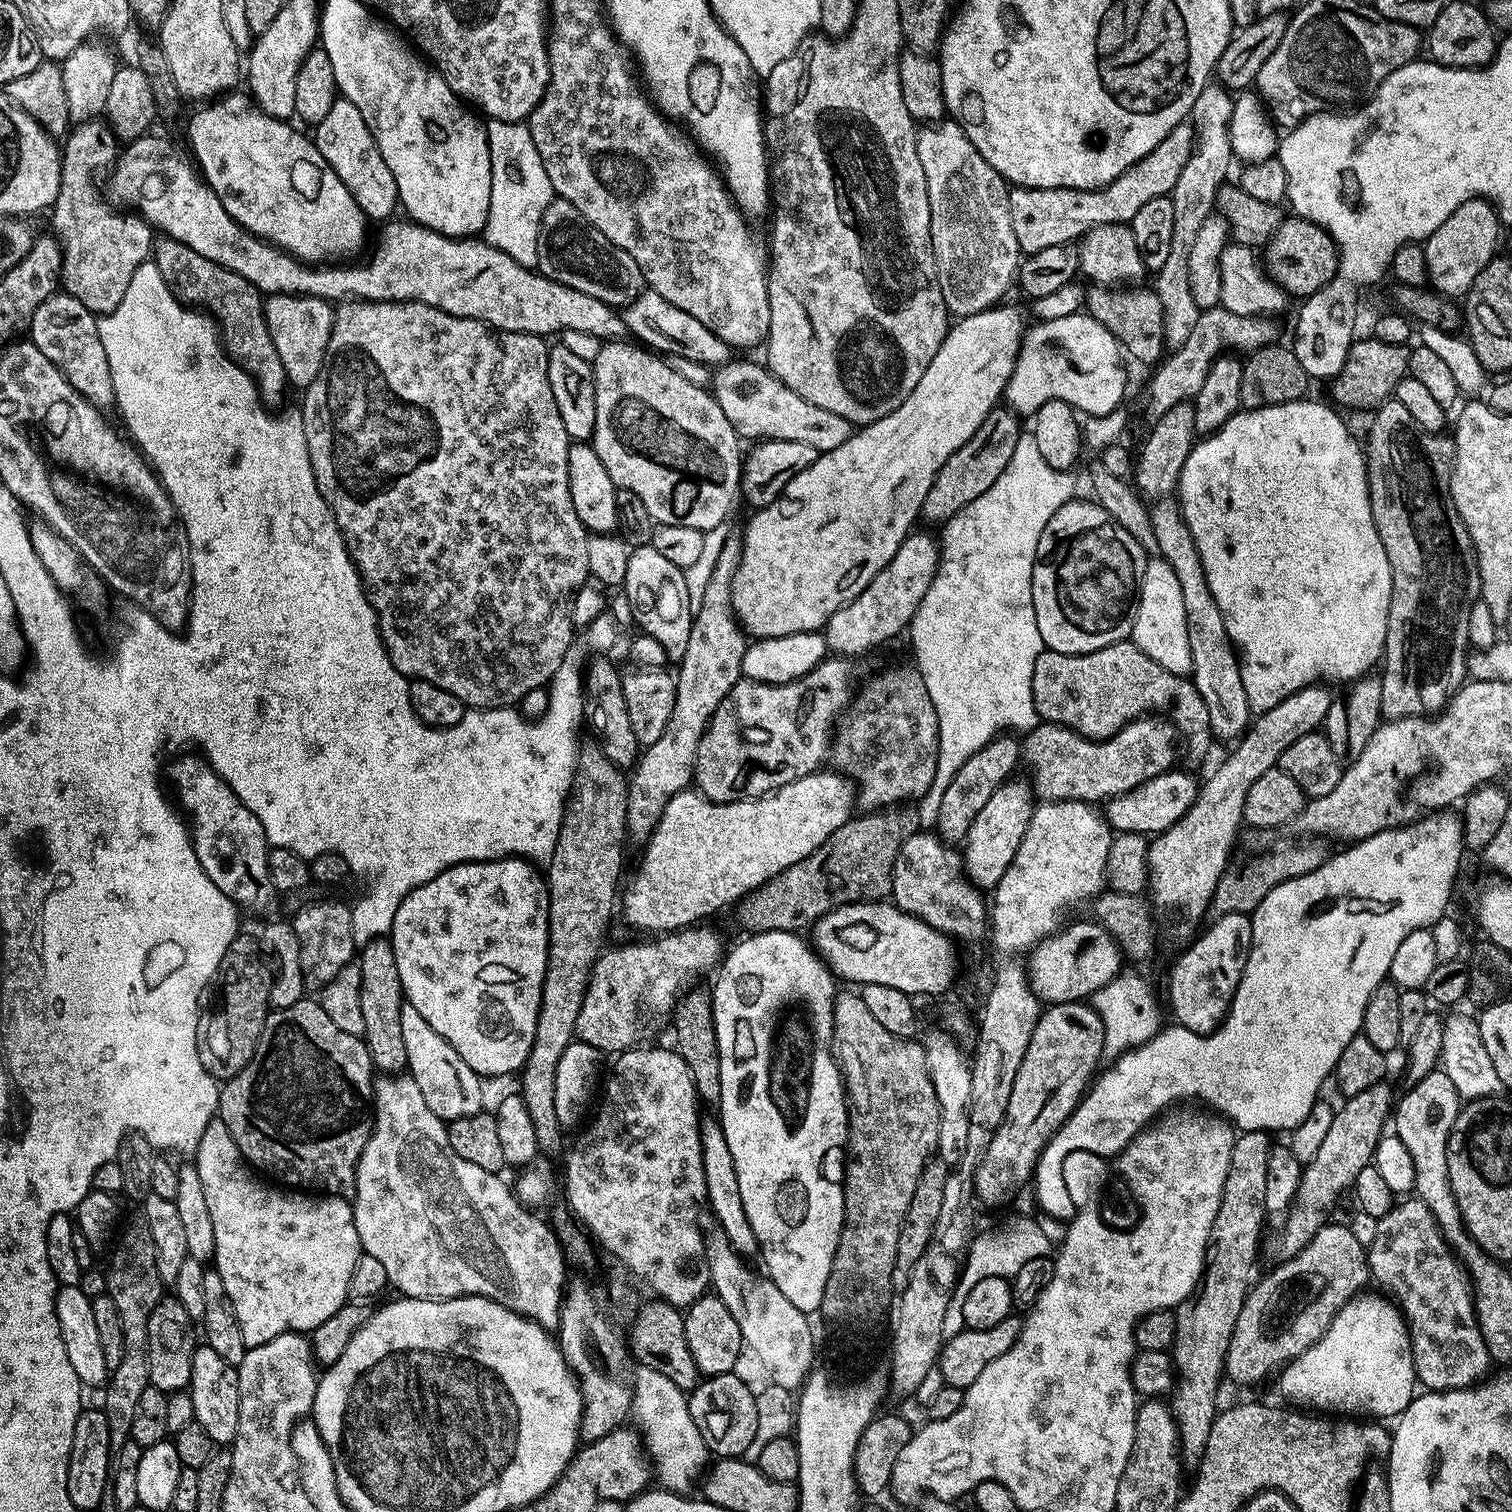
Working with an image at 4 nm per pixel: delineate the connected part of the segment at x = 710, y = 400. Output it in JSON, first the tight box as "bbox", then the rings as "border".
{"bbox":[591,338,741,532],"border":[[[621,338],[601,343],[596,359],[591,361],[594,374],[592,449],[602,458],[602,466],[606,466],[606,474],[610,474],[617,489],[642,498],[642,506],[646,506],[656,524],[694,526],[694,530],[709,532],[729,519],[728,511],[736,496],[738,500],[741,437],[736,435],[736,427],[722,414],[722,406],[718,406],[707,387],[682,378],[663,355],[628,342]]]}

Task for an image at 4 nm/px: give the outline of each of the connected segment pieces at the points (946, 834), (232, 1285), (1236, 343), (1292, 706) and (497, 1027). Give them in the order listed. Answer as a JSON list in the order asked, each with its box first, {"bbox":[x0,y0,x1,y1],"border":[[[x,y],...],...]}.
[{"bbox":[935,734,1021,842],"border":[[[1012,734],[1001,735],[982,750],[978,750],[974,758],[966,758],[958,774],[954,774],[950,786],[946,786],[946,794],[942,794],[935,831],[949,842],[963,842],[974,822],[974,817],[982,811],[982,806],[986,806],[990,794],[994,794],[994,790],[1015,773],[1012,771],[1015,770],[1016,763],[1019,765],[1021,760],[1021,741]]]},{"bbox":[194,1118,362,1346],"border":[[[218,1118],[206,1126],[194,1153],[194,1163],[198,1178],[202,1178],[210,1222],[214,1222],[214,1268],[226,1286],[245,1345],[262,1346],[270,1338],[278,1338],[278,1334],[310,1334],[322,1326],[348,1300],[350,1274],[354,1274],[354,1262],[362,1255],[352,1204],[340,1196],[305,1194],[280,1186],[272,1186],[276,1188],[268,1192],[269,1181],[257,1175],[244,1159],[230,1130],[226,1130],[226,1122]]]},{"bbox":[1148,306,1277,418],"border":[[[1219,306],[1203,309],[1198,322],[1194,322],[1194,330],[1190,330],[1190,338],[1186,338],[1186,342],[1182,342],[1182,346],[1175,349],[1155,369],[1157,372],[1148,384],[1148,412],[1150,417],[1157,418],[1166,414],[1172,406],[1195,400],[1198,390],[1202,390],[1202,382],[1216,357],[1228,353],[1257,352],[1258,349],[1264,348],[1268,344],[1277,343],[1276,328],[1272,324],[1275,323],[1263,316],[1230,314],[1230,310]]]},{"bbox":[1146,682,1334,941],"border":[[[1316,682],[1309,683],[1307,688],[1284,697],[1282,702],[1278,702],[1278,706],[1274,706],[1274,710],[1259,713],[1249,723],[1244,735],[1235,741],[1236,749],[1209,774],[1205,784],[1203,781],[1199,785],[1196,801],[1190,806],[1190,810],[1177,824],[1167,828],[1165,832],[1151,837],[1148,845],[1148,887],[1146,892],[1150,897],[1155,919],[1161,925],[1168,924],[1170,939],[1191,941],[1201,927],[1200,919],[1206,914],[1209,915],[1214,890],[1218,886],[1222,874],[1230,867],[1228,851],[1231,850],[1232,843],[1235,842],[1236,835],[1239,834],[1240,828],[1242,829],[1244,824],[1246,794],[1250,794],[1250,786],[1254,786],[1254,782],[1258,782],[1258,778],[1262,778],[1262,774],[1266,774],[1266,770],[1279,765],[1282,750],[1286,750],[1286,746],[1298,742],[1298,738],[1317,731],[1323,725],[1334,696],[1333,693],[1330,694],[1326,689],[1319,687],[1324,686]]]},{"bbox":[390,858,548,1078],"border":[[[509,858],[507,860],[471,860],[468,864],[455,864],[438,874],[430,882],[418,886],[406,896],[402,903],[396,905],[396,913],[390,922],[390,941],[394,950],[394,959],[401,978],[401,990],[407,1004],[414,1006],[454,1050],[481,1078],[488,1076],[508,1076],[523,1069],[534,1042],[534,1030],[538,1022],[538,1010],[542,998],[542,986],[548,961],[548,882],[545,873],[531,860]]]}]

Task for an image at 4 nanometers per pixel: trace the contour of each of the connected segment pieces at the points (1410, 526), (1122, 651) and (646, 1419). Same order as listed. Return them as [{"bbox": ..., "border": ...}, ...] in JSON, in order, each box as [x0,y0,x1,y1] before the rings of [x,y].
[{"bbox":[1366,398,1480,720],"border":[[[1389,398],[1375,409],[1372,416],[1372,425],[1368,428],[1368,448],[1366,446],[1366,465],[1368,468],[1368,497],[1372,507],[1372,517],[1374,526],[1378,530],[1380,545],[1386,550],[1386,558],[1390,562],[1392,571],[1392,593],[1390,594],[1390,610],[1388,611],[1388,621],[1386,622],[1386,642],[1384,643],[1384,655],[1382,657],[1382,669],[1379,673],[1380,685],[1382,686],[1382,706],[1380,707],[1381,717],[1388,720],[1401,720],[1411,716],[1433,717],[1443,712],[1452,695],[1464,683],[1468,676],[1468,654],[1470,645],[1467,638],[1469,629],[1469,617],[1471,607],[1476,600],[1480,599],[1480,575],[1478,574],[1478,558],[1474,550],[1474,542],[1458,514],[1458,510],[1452,501],[1450,494],[1450,478],[1452,477],[1452,463],[1456,461],[1456,442],[1451,435],[1438,432],[1427,432],[1414,418],[1410,418],[1410,413],[1402,402],[1395,398]]]},{"bbox":[1032,639,1214,760],"border":[[[1131,639],[1119,640],[1110,646],[1102,646],[1102,650],[1094,650],[1086,654],[1058,654],[1043,651],[1038,662],[1034,662],[1034,678],[1032,679],[1032,701],[1041,721],[1049,724],[1061,724],[1085,736],[1088,740],[1109,740],[1118,730],[1122,730],[1130,720],[1139,720],[1145,714],[1156,714],[1159,708],[1172,708],[1170,719],[1176,725],[1176,731],[1188,743],[1188,756],[1192,760],[1200,760],[1214,745],[1210,713],[1206,711],[1206,702],[1202,702],[1202,694],[1193,686],[1188,676],[1170,674],[1154,658],[1150,658]]]},{"bbox":[630,1366,710,1494],"border":[[[643,1366],[637,1367],[636,1381],[631,1381],[632,1411],[630,1413],[631,1423],[640,1434],[642,1447],[654,1469],[655,1479],[660,1479],[659,1487],[669,1492],[681,1494],[691,1493],[691,1488],[697,1487],[698,1481],[705,1475],[710,1464],[710,1453],[698,1426],[694,1426],[694,1418],[690,1418],[687,1395],[681,1391],[670,1378],[658,1374],[658,1370],[650,1370]]]}]

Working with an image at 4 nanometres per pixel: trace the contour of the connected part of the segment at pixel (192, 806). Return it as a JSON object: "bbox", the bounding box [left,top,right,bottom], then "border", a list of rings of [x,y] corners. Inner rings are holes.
{"bbox":[166,756,278,912],"border":[[[184,756],[166,768],[167,783],[169,780],[176,791],[175,803],[190,825],[192,845],[198,854],[198,862],[202,870],[206,870],[210,882],[214,882],[214,886],[218,886],[218,890],[222,890],[226,898],[230,898],[241,909],[249,908],[252,912],[264,912],[278,898],[278,891],[271,881],[271,870],[268,865],[270,838],[262,830],[262,822],[258,822],[256,815],[242,803],[238,794],[215,772],[207,759],[199,759]]]}

